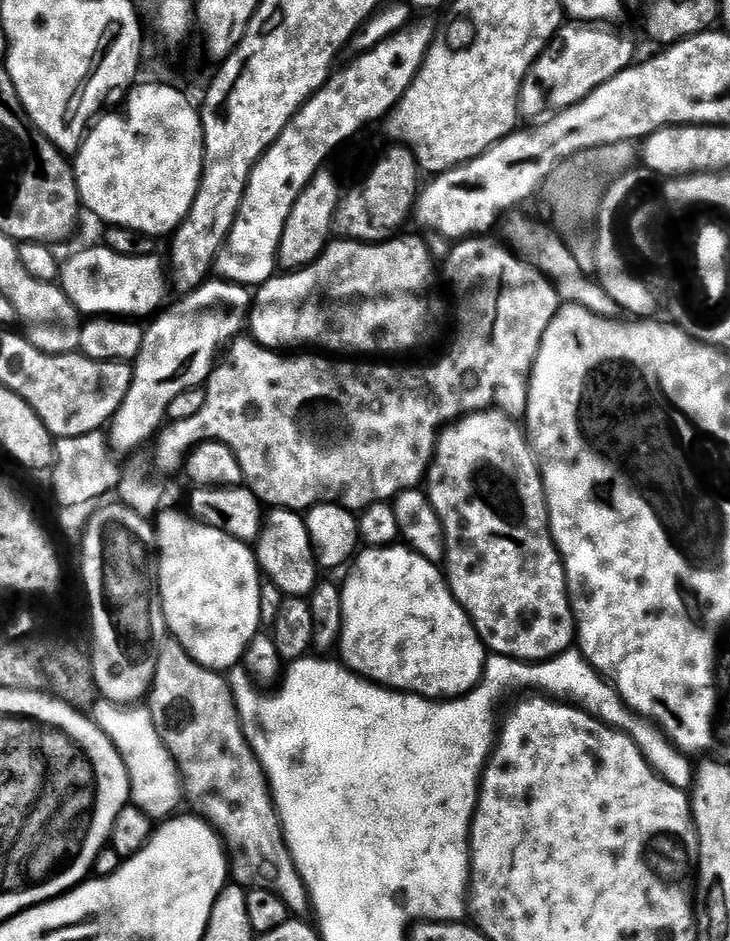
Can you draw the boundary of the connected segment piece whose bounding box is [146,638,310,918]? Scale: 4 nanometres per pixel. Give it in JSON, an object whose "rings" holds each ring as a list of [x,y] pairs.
{"rings":[[[168,638],[159,645],[156,653],[156,669],[152,690],[146,697],[146,707],[152,711],[154,726],[178,766],[187,803],[192,803],[191,811],[207,820],[219,832],[230,853],[231,879],[245,890],[257,888],[276,892],[278,898],[286,902],[293,917],[307,917],[310,912],[308,887],[294,866],[294,858],[280,825],[280,815],[272,800],[272,789],[268,787],[268,775],[244,736],[244,726],[232,697],[232,685],[221,673],[204,668],[197,660],[192,660],[178,641]]]}

